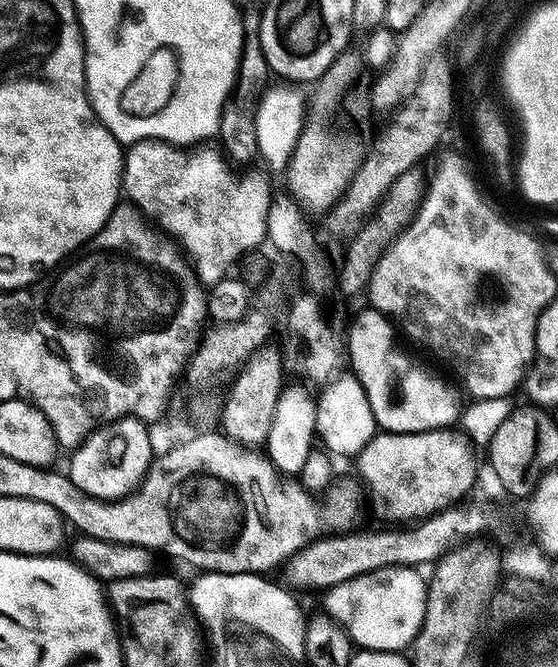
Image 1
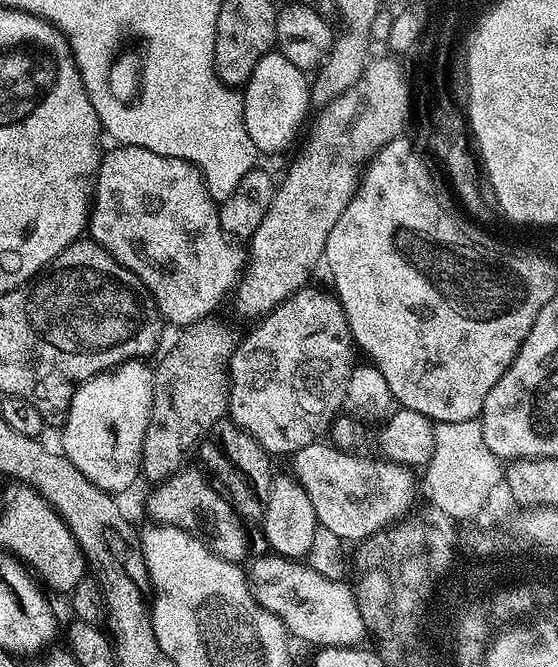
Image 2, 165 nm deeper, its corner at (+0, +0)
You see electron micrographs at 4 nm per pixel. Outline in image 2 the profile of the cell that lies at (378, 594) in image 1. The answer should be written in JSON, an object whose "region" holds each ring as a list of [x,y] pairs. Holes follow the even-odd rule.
{"region":[[[277,554],[267,555],[251,561],[253,564],[252,572],[250,568],[250,587],[256,601],[282,621],[295,639],[297,636],[298,639],[305,640],[308,644],[316,644],[315,646],[320,648],[350,648],[363,641],[360,639],[366,636],[364,619],[356,605],[356,593],[351,583],[326,578],[318,574],[318,570],[311,568],[307,562],[297,562]]]}

